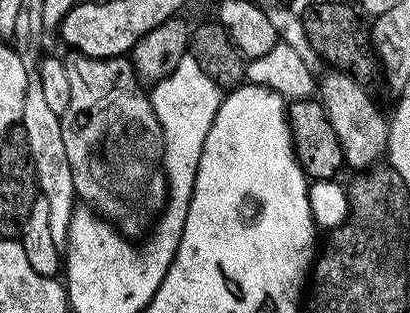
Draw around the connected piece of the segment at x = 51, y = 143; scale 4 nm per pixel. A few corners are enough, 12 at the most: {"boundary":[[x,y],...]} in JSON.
{"boundary":[[27,84],[22,138],[49,205],[49,237],[66,248],[77,210],[61,116]]}

